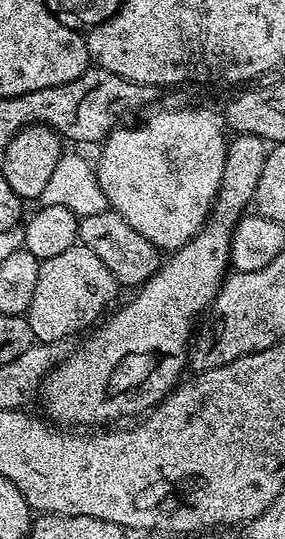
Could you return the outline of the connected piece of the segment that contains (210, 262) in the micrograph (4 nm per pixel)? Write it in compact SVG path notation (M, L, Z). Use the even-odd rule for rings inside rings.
M234 135L228 141L223 174L219 181L221 189L217 192L217 201L214 204L212 201L203 221L201 227L205 228L199 229L198 232L196 229L188 242L172 253L147 283L136 289L137 297L134 300L127 301L113 317L110 315L104 323L94 327L89 334L93 336L86 335L80 341L82 344L66 360L64 357L45 377L39 389L39 396L45 399L45 408L49 411L47 416L52 423L58 426L85 426L92 416L101 420L104 416L125 416L128 412L144 413L160 404L177 387L182 379L181 371L187 368L191 341L198 327L199 317L217 297L217 292L230 271L233 232L241 217L246 215L247 206L252 205L255 186L259 186L263 162L268 153L266 141L257 136Z

